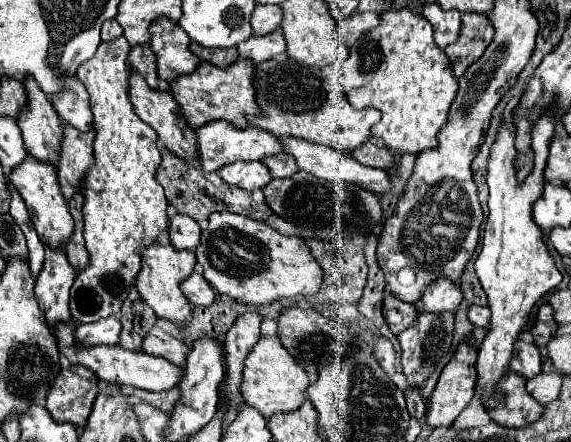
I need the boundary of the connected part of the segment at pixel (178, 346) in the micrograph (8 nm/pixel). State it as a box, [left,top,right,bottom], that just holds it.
[142,327,190,367]

